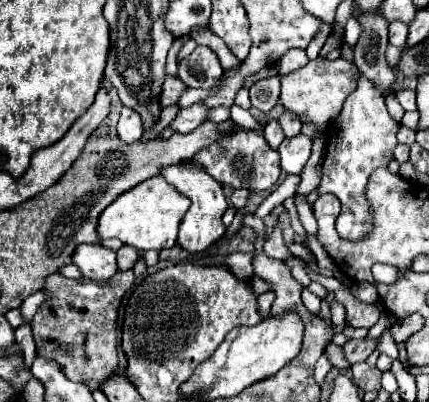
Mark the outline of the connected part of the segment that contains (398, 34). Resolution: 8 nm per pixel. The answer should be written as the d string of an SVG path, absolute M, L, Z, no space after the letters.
M392 22L390 24L390 44L404 48L406 46L406 36L408 36L408 26L404 22Z

